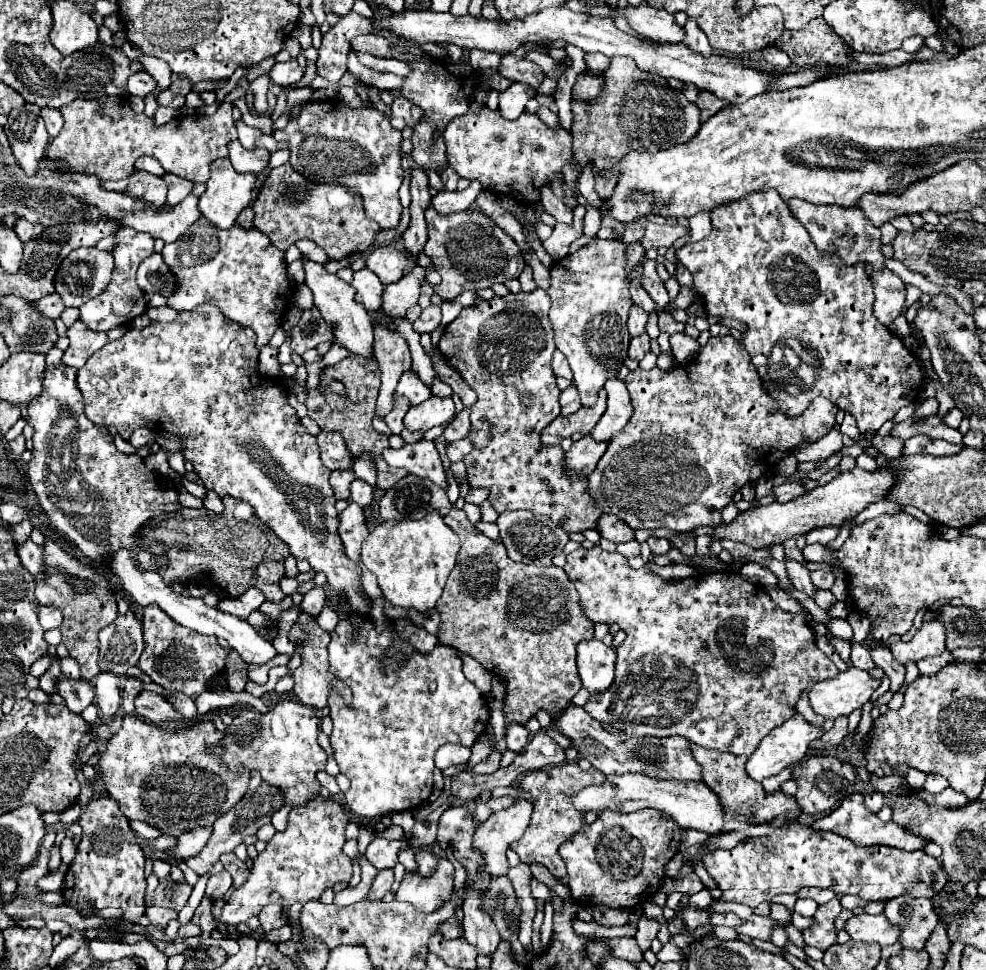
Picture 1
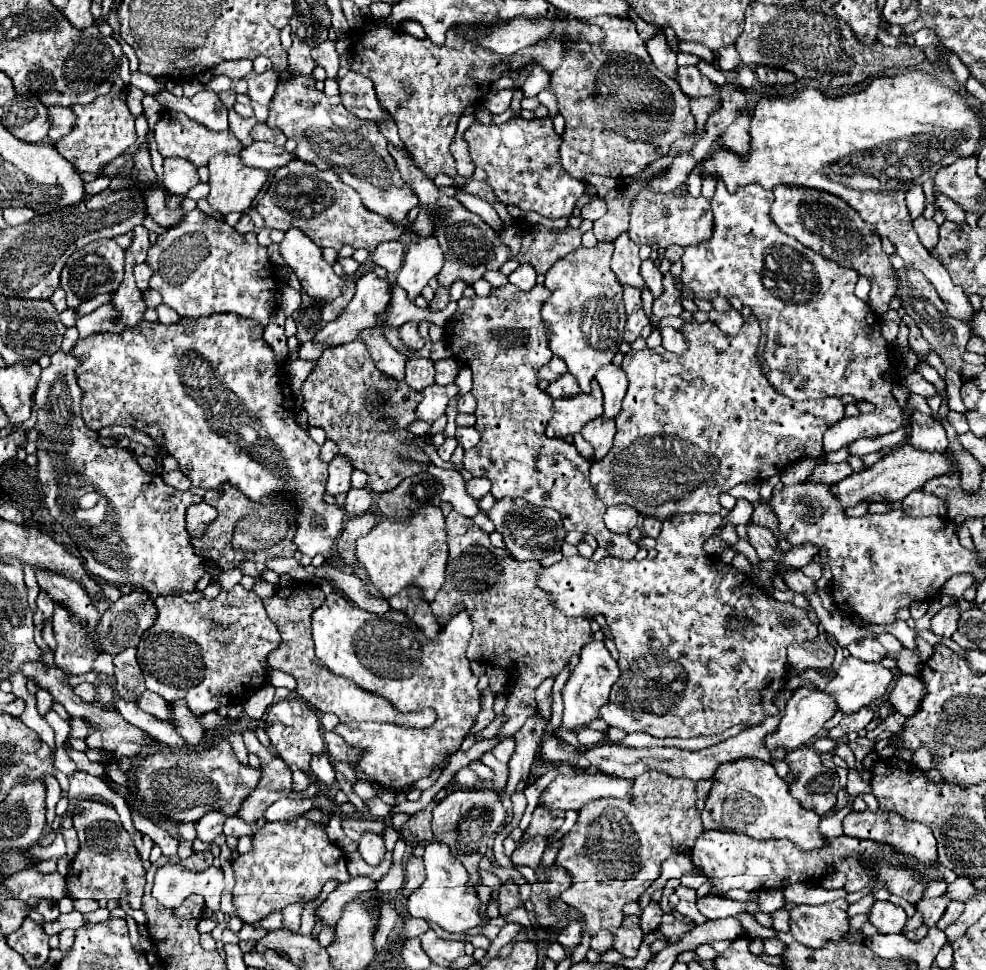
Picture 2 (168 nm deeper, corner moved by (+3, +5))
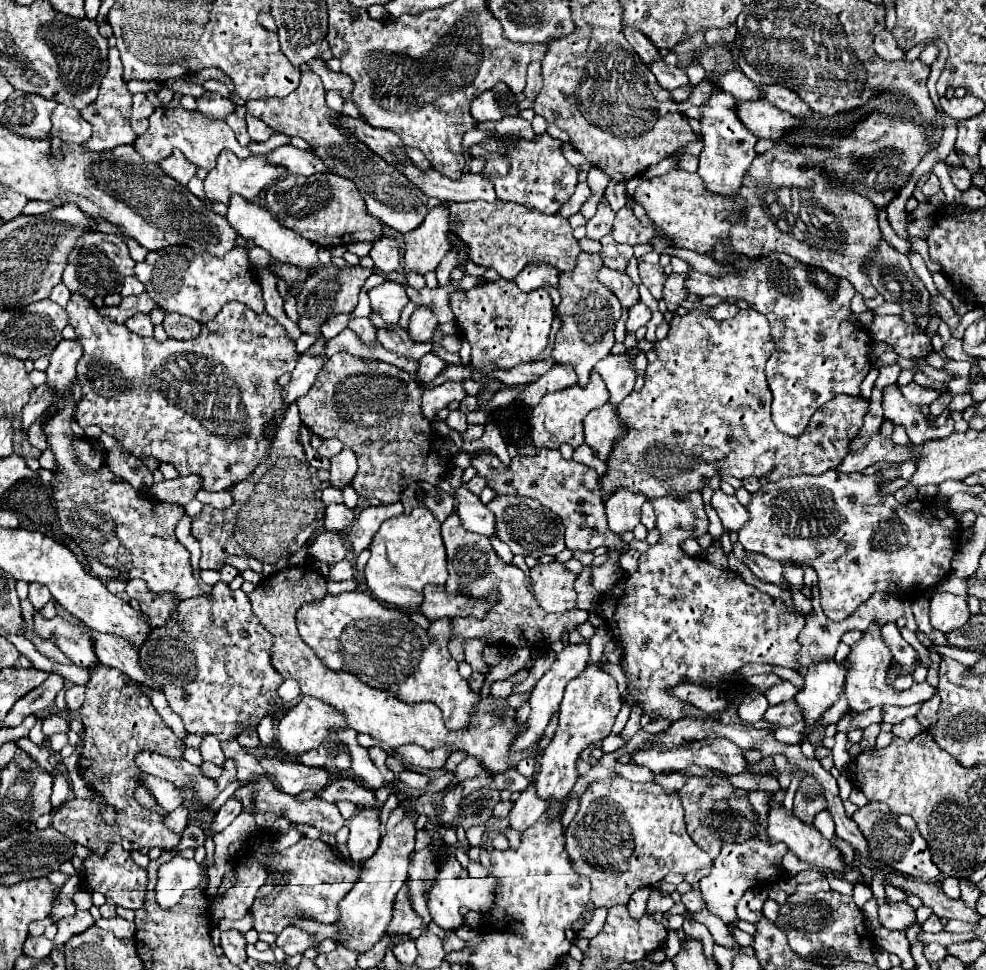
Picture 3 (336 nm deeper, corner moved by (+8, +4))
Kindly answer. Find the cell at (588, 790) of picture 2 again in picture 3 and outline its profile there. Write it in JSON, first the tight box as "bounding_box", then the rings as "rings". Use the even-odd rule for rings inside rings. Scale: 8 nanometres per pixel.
{"bounding_box":[511,786,549,832],"rings":[[[529,786],[525,792],[521,792],[511,808],[511,828],[517,832],[525,832],[527,828],[531,828],[549,808],[549,802],[539,798],[535,786]]]}

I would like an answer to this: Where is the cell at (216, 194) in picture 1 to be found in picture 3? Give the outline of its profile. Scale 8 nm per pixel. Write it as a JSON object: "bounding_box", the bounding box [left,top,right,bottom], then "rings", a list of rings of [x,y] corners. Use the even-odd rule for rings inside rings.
{"bounding_box":[205,150,285,204],"rings":[[[223,150],[217,158],[217,166],[213,170],[209,170],[209,174],[205,178],[205,196],[209,202],[227,204],[231,200],[231,196],[239,194],[241,198],[251,202],[265,186],[269,186],[273,180],[277,180],[281,176],[285,176],[285,170],[279,166],[267,164],[265,156],[249,156],[249,158],[241,160],[235,154],[231,154],[229,150]]]}

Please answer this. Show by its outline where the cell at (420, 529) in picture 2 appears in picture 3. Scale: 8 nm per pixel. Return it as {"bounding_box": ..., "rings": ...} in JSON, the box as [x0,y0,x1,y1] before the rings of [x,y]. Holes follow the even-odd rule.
{"bounding_box":[365,508,447,610],"rings":[[[413,508],[409,516],[397,516],[397,518],[385,520],[369,546],[371,558],[365,566],[365,584],[367,584],[369,594],[395,608],[415,610],[423,600],[423,588],[427,584],[443,586],[447,580],[447,560],[445,560],[445,550],[443,550],[439,528],[441,524],[435,522],[435,516],[427,508]]]}

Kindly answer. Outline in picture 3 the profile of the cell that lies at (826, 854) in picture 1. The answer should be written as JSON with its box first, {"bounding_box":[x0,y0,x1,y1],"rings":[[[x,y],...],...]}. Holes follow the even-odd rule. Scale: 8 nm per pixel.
{"bounding_box":[701,838,787,922],"rings":[[[751,838],[741,844],[723,842],[719,856],[713,860],[709,876],[701,880],[701,892],[707,898],[707,910],[719,916],[723,922],[731,922],[735,906],[745,890],[755,886],[769,886],[787,874],[787,870],[783,868],[785,852],[787,852],[787,846],[783,842],[767,844],[767,842],[761,842],[759,838]]]}

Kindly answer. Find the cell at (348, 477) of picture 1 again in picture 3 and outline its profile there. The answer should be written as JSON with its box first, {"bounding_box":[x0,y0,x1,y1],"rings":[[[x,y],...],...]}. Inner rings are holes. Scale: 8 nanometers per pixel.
{"bounding_box":[329,448,357,490],"rings":[[[343,448],[337,456],[331,458],[331,468],[329,468],[329,484],[337,490],[343,490],[347,484],[351,484],[353,476],[357,472],[357,458],[351,450]]]}

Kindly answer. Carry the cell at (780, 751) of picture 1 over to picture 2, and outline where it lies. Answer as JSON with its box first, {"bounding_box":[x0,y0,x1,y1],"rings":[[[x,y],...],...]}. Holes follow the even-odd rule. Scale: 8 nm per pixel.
{"bounding_box":[766,687,838,751],"rings":[[[800,687],[800,689],[796,689],[794,695],[790,697],[790,701],[786,703],[786,713],[782,715],[782,723],[780,723],[778,731],[766,737],[766,747],[768,749],[784,747],[786,751],[792,751],[792,749],[798,749],[802,745],[806,745],[812,737],[816,737],[822,731],[824,723],[836,711],[838,711],[838,705],[836,705],[836,699],[832,695],[826,695],[824,691],[814,689],[814,687]]]}

